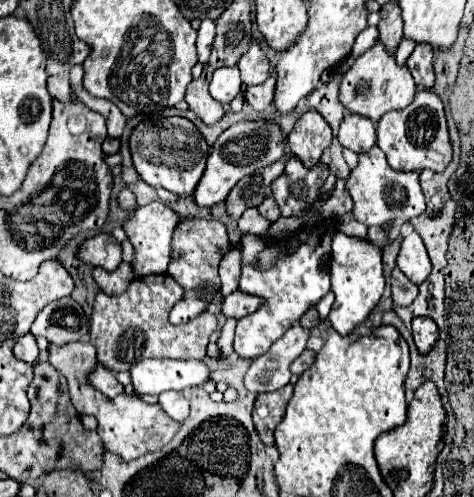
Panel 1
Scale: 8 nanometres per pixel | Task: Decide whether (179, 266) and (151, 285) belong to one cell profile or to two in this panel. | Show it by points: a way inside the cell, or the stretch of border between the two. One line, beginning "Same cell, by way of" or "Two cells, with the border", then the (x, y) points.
Two cells, with the border (167, 273), (183, 288), (182, 299), (174, 304), (169, 315), (169, 321), (172, 324), (187, 324), (190, 320), (197, 318), (202, 312), (207, 311)

